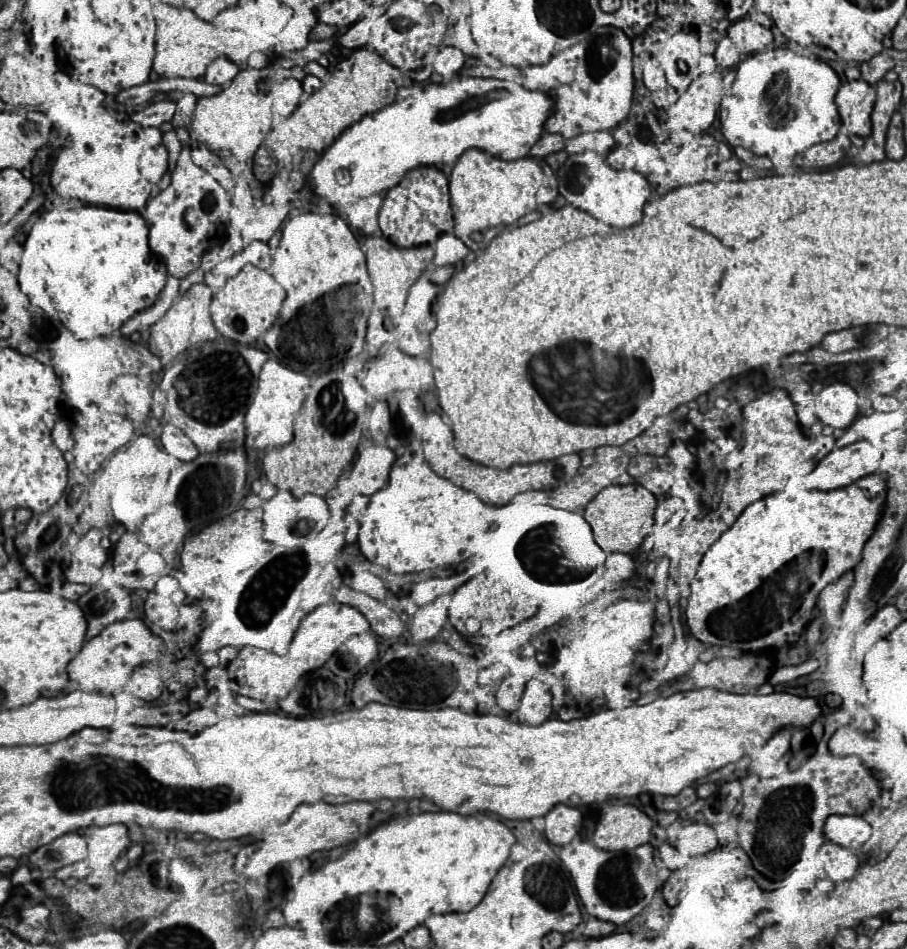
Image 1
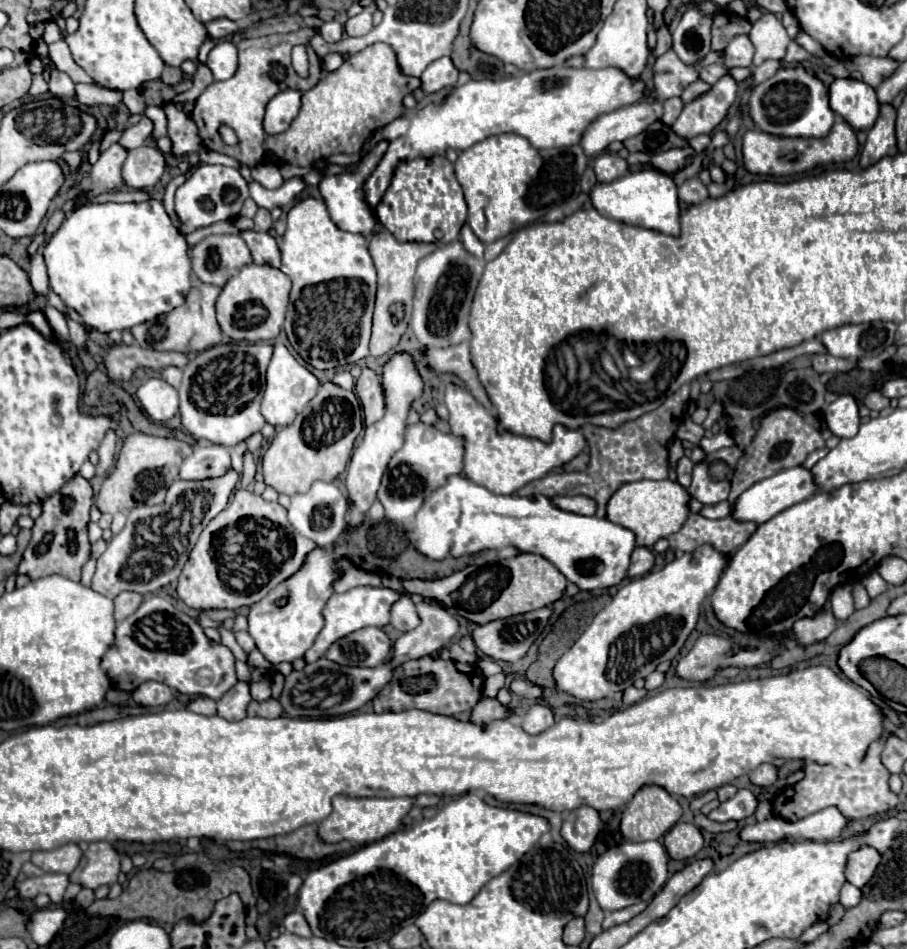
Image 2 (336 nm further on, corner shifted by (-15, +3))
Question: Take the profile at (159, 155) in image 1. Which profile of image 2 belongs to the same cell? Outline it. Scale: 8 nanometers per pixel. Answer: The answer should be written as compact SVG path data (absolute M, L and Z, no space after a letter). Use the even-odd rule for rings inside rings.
M142 146L128 152L122 164L122 180L128 188L144 190L154 186L164 172L164 156L154 146Z

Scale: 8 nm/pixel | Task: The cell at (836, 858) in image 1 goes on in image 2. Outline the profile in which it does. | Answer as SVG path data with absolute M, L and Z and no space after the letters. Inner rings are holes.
M864 846L856 852L852 852L848 858L848 866L846 866L848 882L862 888L874 876L878 864L880 864L880 854L876 850L872 850L870 846Z

